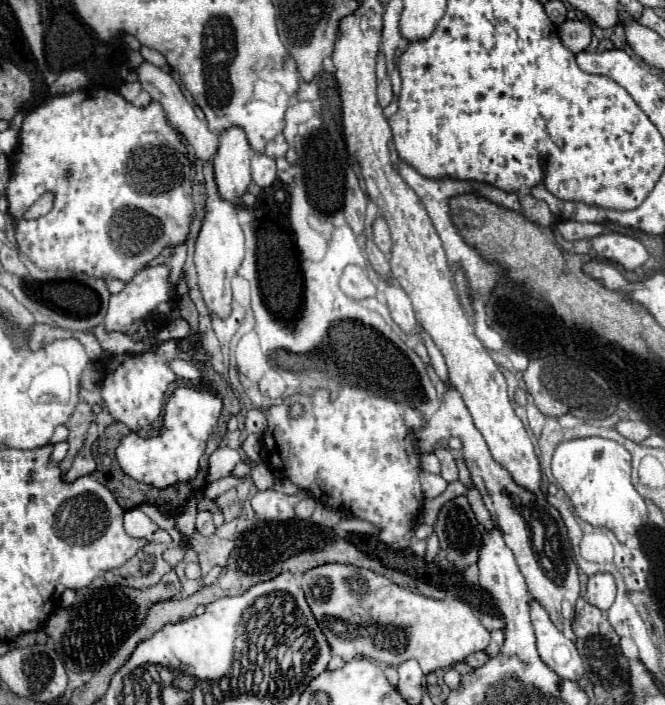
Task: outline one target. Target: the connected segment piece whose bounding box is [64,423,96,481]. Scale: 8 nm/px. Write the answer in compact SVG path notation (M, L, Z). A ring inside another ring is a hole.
M92 423L90 425L90 433L88 433L88 437L84 441L84 447L78 451L78 455L76 455L70 471L64 475L64 481L74 481L74 479L78 479L82 475L90 475L96 469L96 463L94 463L94 459L90 455L90 447L92 447L94 439L96 439L96 425Z

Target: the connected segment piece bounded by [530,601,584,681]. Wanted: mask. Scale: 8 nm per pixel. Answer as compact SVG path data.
M530 601L530 613L540 659L544 659L544 663L562 679L580 681L584 675L584 663L576 651L576 645L554 627L540 603Z

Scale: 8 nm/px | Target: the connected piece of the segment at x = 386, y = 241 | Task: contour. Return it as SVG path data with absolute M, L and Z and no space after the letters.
M376 217L376 223L372 225L374 229L374 243L384 251L388 253L390 251L390 229L388 229L388 223L384 217Z

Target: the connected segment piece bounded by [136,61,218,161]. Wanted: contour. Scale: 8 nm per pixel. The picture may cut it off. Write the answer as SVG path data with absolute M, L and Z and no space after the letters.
M144 61L142 65L138 65L136 73L138 73L138 83L150 93L152 101L156 101L156 103L160 103L160 105L164 107L168 121L170 121L172 127L174 127L174 129L176 129L176 131L192 145L192 149L196 151L196 157L202 159L202 161L212 159L212 155L214 155L216 149L218 149L218 137L208 129L208 125L206 125L204 121L200 121L200 119L196 117L194 107L186 101L186 97L182 95L178 83L172 79L172 75L166 73L164 69L152 65L152 63L146 63L146 61Z

